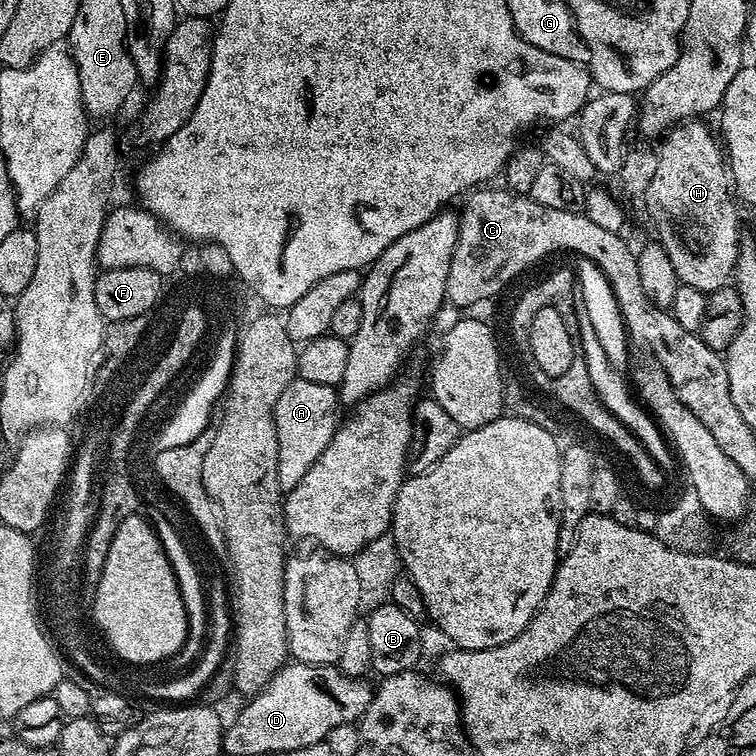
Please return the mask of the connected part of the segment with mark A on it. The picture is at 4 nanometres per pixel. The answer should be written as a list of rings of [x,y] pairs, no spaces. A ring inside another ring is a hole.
[[[294,379],[276,407],[276,433],[278,434],[278,482],[281,489],[298,486],[306,478],[306,470],[318,462],[318,454],[330,446],[338,427],[338,392],[336,388],[322,386],[322,382],[306,382]]]

